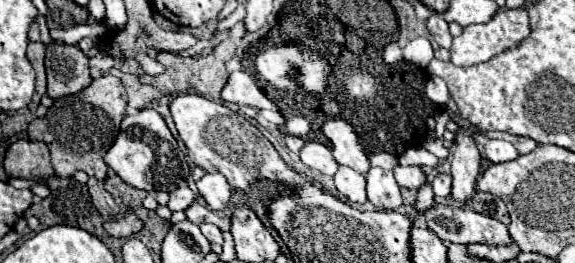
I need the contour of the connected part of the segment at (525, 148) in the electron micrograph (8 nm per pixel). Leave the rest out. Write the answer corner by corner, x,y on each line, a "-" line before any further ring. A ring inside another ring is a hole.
489,131
487,137
489,137
489,139
505,139
505,141
513,143
513,147
515,147
521,155
531,153
531,151
537,147
537,143
535,143
533,139
529,139
529,137
515,137
515,135
509,135
509,133
499,133
499,131

